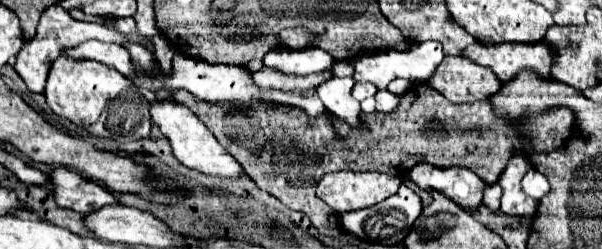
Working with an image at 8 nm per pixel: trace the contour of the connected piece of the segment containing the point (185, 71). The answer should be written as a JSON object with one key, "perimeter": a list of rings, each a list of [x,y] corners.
{"perimeter":[[[176,53],[174,59],[172,59],[172,67],[174,67],[174,73],[172,77],[170,75],[164,75],[160,71],[160,75],[156,75],[152,81],[150,77],[144,79],[142,83],[136,83],[140,94],[147,97],[147,93],[154,93],[162,87],[167,89],[186,89],[194,94],[196,97],[202,100],[210,101],[210,103],[220,103],[220,101],[238,101],[242,103],[246,109],[252,105],[252,101],[272,101],[272,103],[288,103],[288,107],[300,107],[308,119],[316,121],[320,119],[324,113],[326,113],[326,107],[324,103],[320,103],[320,99],[314,97],[298,97],[298,95],[288,95],[288,93],[282,93],[282,91],[258,91],[254,85],[252,85],[252,73],[246,71],[244,67],[236,67],[236,65],[224,65],[206,63],[202,59],[196,59],[196,57],[188,57],[188,55],[182,55],[182,53]]]}

